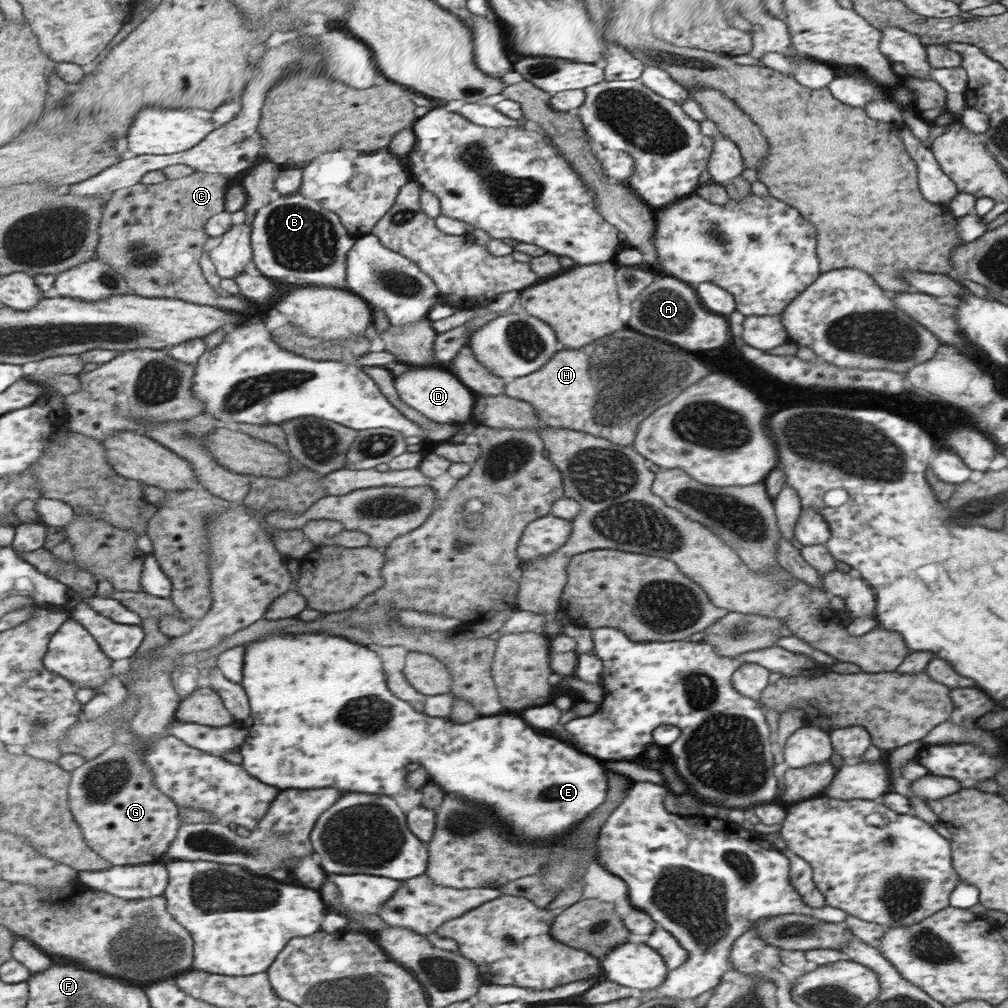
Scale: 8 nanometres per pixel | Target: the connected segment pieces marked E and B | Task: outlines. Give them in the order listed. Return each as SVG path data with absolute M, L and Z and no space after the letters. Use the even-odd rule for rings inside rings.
M291 634L291 636L271 636L271 638L265 638L261 642L251 644L249 650L247 650L247 656L245 656L245 672L242 685L245 686L245 690L247 690L247 694L251 698L253 721L250 726L249 739L246 740L244 746L240 749L243 759L241 765L254 778L260 779L265 784L277 787L281 791L335 787L346 791L392 797L396 794L403 794L405 790L409 789L405 788L407 784L403 784L406 778L405 774L407 774L405 766L414 762L419 764L419 768L426 773L428 782L439 786L444 794L453 794L457 798L464 798L465 801L479 803L487 808L493 806L491 810L497 812L496 817L508 828L509 834L521 842L519 847L535 848L535 846L541 846L541 848L547 848L547 859L545 859L545 864L541 865L541 869L537 873L542 873L540 880L547 890L557 892L557 890L565 889L567 886L573 886L573 883L570 885L570 881L578 870L579 857L575 856L573 852L569 852L569 848L565 847L563 836L576 827L589 812L603 804L603 800L605 800L607 778L605 778L605 772L601 770L599 762L593 760L593 757L579 754L577 750L570 746L565 746L565 744L561 744L561 742L557 742L553 738L543 738L543 736L533 734L533 730L521 718L488 716L477 717L475 720L464 722L463 724L453 724L453 721L449 718L425 716L425 713L419 714L419 712L415 712L411 708L411 704L407 704L403 700L397 700L387 690L385 677L383 676L381 662L379 662L379 658L373 652L369 652L363 646L357 646L355 642L351 642L347 638L339 638L339 636L329 636L329 634L293 636Z
M300 192L291 196L276 195L271 204L261 208L252 225L253 256L256 268L262 275L278 283L286 280L293 286L335 286L350 291L348 286L348 254L356 244L356 238L349 234L340 215L327 210L320 202L308 199Z

